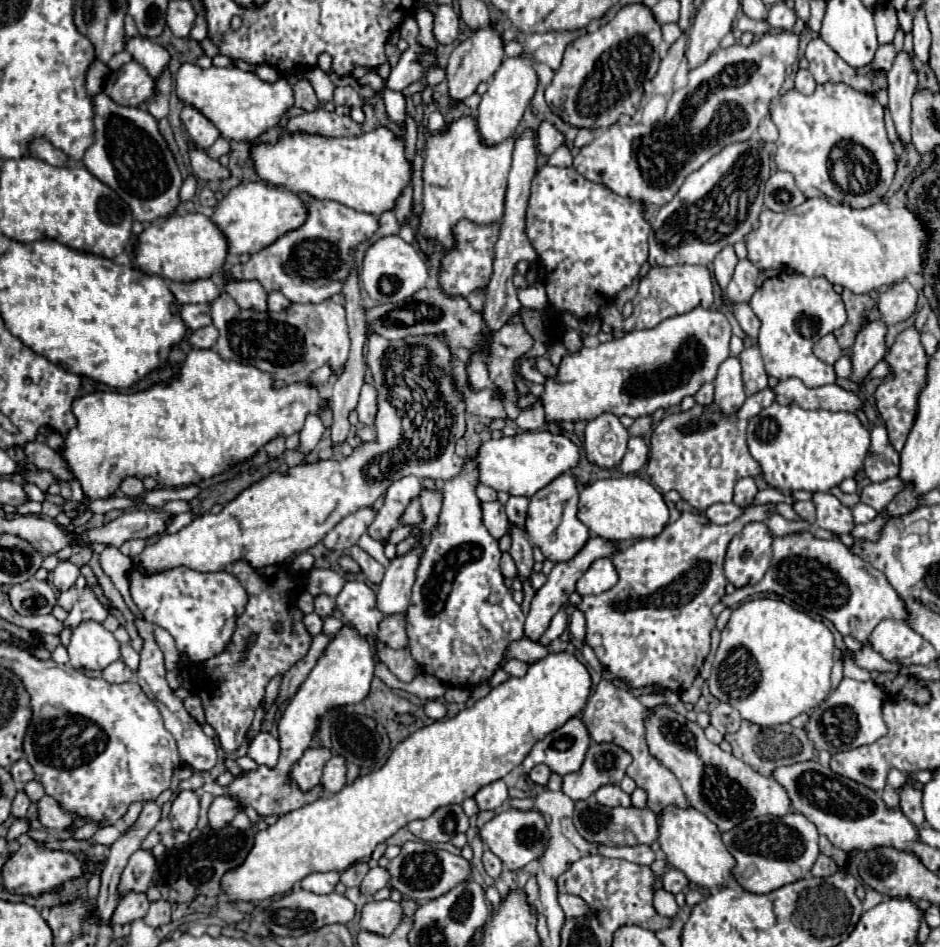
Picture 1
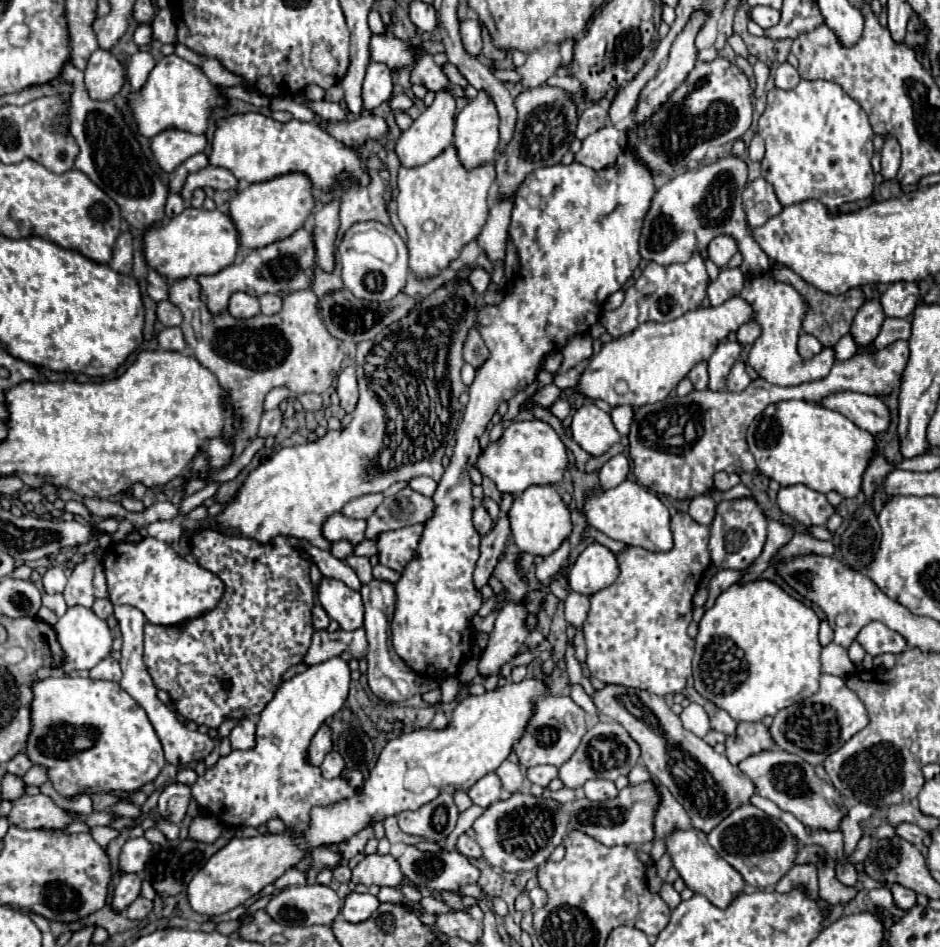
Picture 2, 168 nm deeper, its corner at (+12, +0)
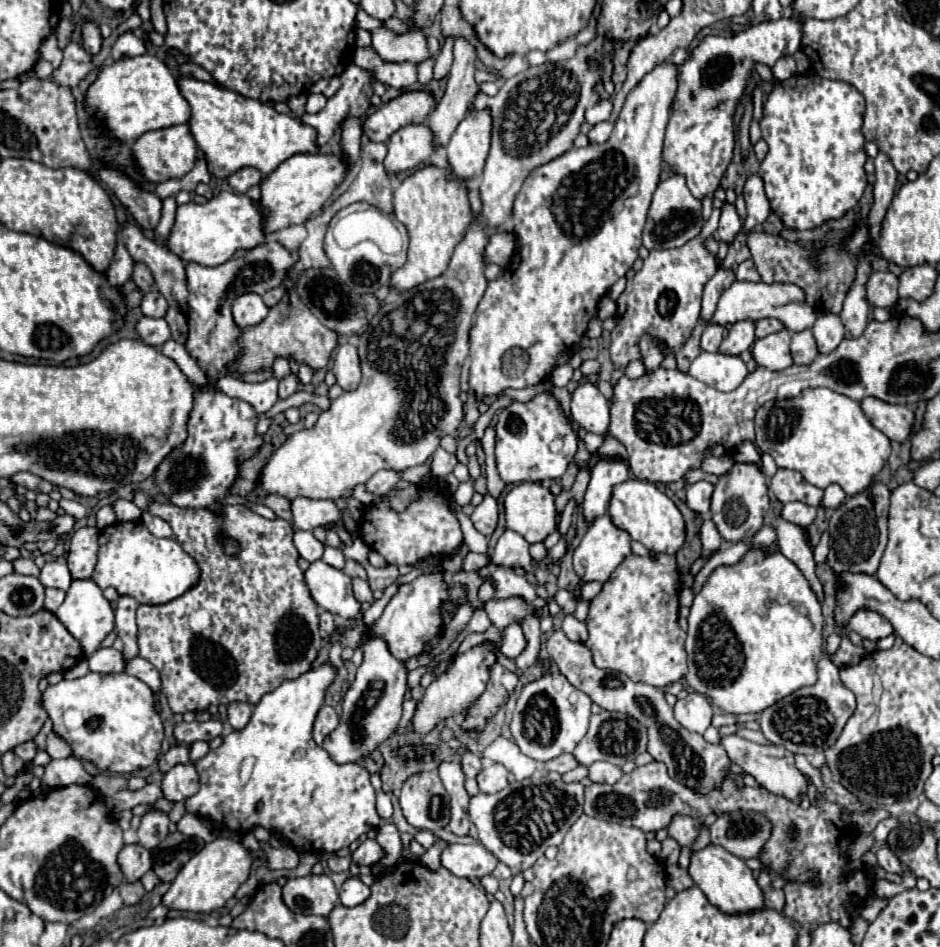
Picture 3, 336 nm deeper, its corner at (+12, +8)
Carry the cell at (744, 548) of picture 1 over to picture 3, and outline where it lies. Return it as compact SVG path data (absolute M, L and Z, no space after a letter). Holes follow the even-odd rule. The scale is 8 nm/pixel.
M735 464L731 472L721 476L715 486L711 498L711 520L715 522L721 538L735 544L753 538L761 530L769 508L771 502L767 496L767 484L761 468L755 464Z

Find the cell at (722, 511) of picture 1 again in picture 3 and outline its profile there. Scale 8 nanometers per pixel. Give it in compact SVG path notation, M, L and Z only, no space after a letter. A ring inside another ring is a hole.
M695 482L687 486L687 498L685 504L697 512L697 514L709 514L709 504L711 504L711 494L713 494L713 484L709 482Z

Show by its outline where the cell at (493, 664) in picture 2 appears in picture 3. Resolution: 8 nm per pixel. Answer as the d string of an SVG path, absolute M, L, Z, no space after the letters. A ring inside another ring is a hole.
M481 642L479 646L471 648L465 654L459 654L453 662L453 668L449 672L443 672L427 690L425 696L419 700L419 708L411 720L415 732L419 734L427 734L433 730L433 726L443 720L449 718L451 714L461 712L471 700L479 698L481 692L485 690L485 684L489 682L489 668L493 668L493 664L497 662L497 646L493 642Z

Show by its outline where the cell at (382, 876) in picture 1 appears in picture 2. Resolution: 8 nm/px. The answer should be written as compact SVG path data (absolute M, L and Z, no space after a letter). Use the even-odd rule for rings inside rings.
M369 854L353 868L351 880L365 886L397 886L403 880L403 872L397 858L393 858L391 854Z

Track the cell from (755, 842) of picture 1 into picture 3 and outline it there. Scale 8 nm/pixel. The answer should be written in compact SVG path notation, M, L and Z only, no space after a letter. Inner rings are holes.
M745 810L725 812L711 824L711 844L719 844L731 854L749 860L749 858L759 858L759 854L765 850L765 844L769 842L771 832L773 832L773 822L761 812L745 812Z

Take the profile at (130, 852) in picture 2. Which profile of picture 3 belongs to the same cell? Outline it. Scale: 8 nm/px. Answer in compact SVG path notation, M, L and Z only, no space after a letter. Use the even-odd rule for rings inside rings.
M149 812L141 818L141 824L137 828L137 838L143 848L153 850L169 832L169 818L167 814Z

